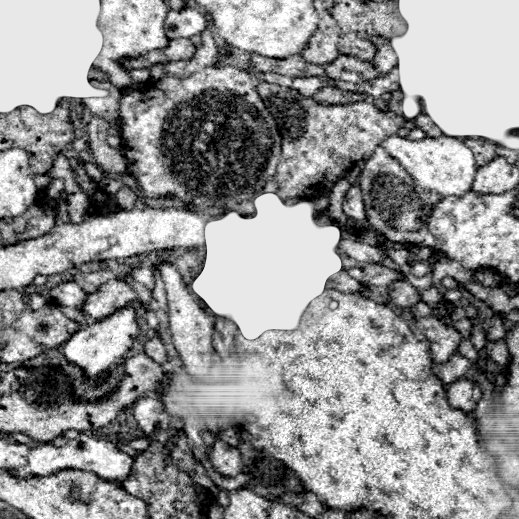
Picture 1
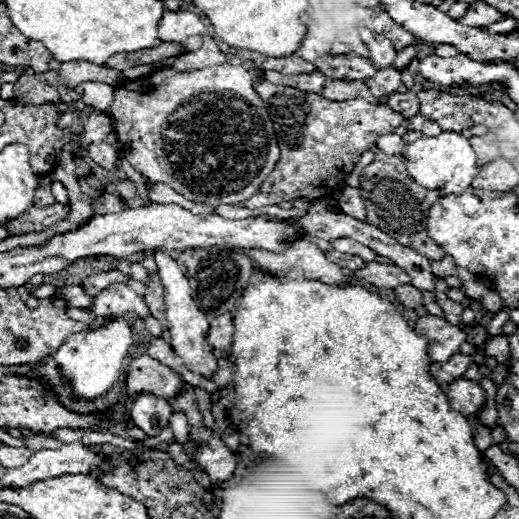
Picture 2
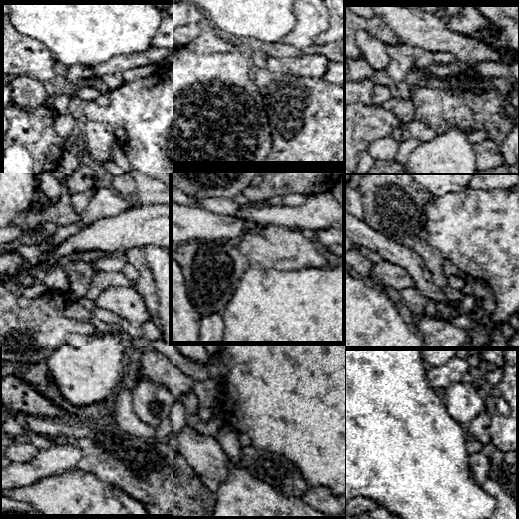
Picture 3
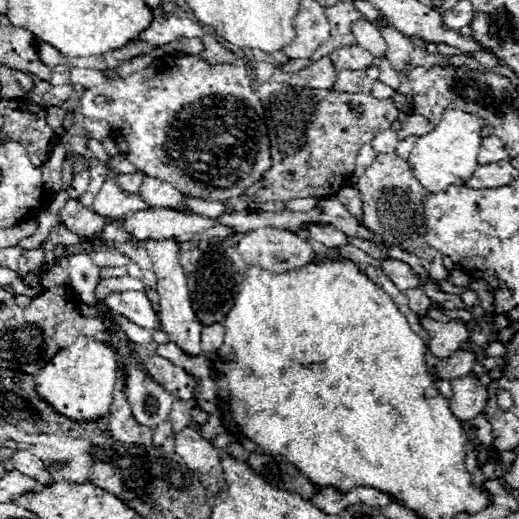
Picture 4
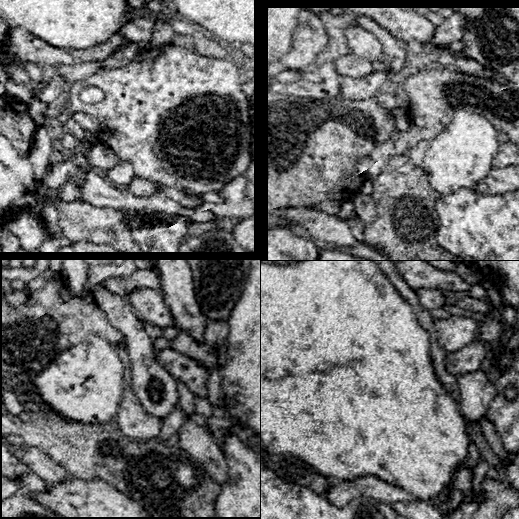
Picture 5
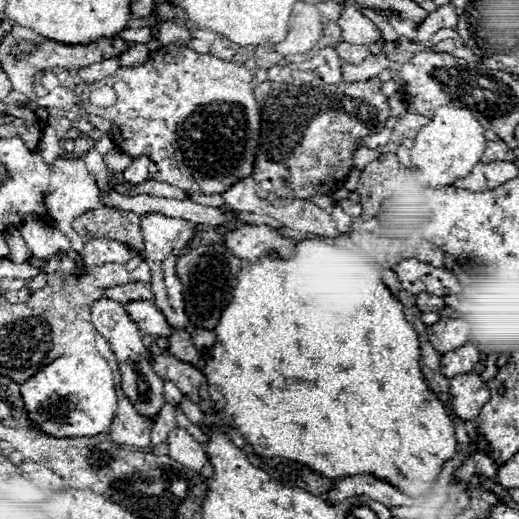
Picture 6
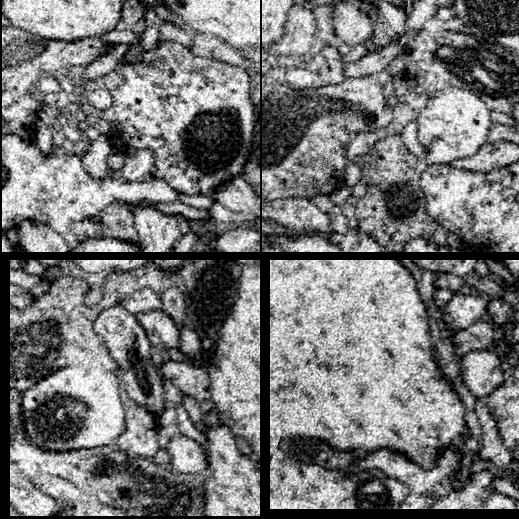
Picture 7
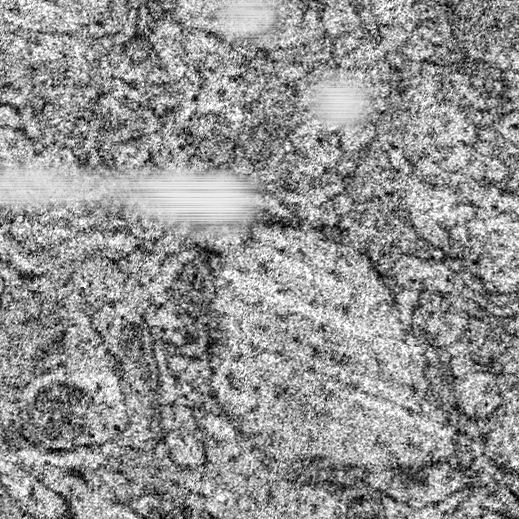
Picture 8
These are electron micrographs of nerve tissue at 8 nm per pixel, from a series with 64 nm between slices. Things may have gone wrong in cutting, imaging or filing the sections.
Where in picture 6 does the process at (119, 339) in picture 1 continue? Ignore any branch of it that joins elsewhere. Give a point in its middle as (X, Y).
(69, 399)

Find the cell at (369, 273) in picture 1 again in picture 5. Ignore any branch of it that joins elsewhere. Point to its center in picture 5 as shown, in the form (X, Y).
(419, 274)

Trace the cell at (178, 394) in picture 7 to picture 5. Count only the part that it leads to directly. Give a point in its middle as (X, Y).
(186, 397)

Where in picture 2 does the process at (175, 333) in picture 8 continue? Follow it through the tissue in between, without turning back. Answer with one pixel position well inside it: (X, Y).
(118, 300)

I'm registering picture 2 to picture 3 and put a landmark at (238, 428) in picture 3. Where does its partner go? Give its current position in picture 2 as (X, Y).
(240, 432)

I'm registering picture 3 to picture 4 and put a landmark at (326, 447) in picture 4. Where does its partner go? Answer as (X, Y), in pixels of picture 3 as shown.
(324, 443)

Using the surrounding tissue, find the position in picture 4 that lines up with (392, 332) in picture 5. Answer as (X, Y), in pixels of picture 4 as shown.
(384, 335)

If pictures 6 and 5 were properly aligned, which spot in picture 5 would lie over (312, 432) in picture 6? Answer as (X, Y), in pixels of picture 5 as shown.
(320, 429)

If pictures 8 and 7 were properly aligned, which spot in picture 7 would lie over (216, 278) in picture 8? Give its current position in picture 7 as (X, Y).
(232, 286)

